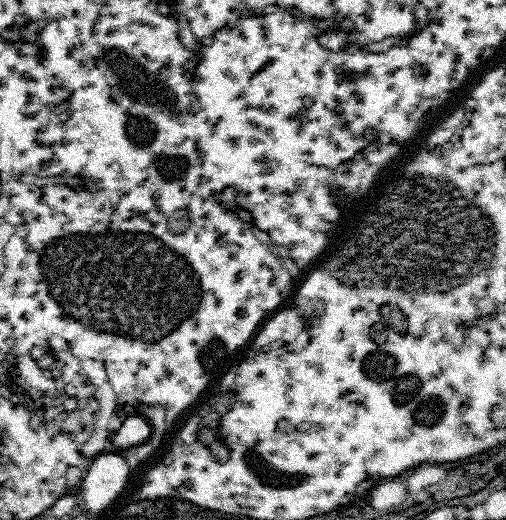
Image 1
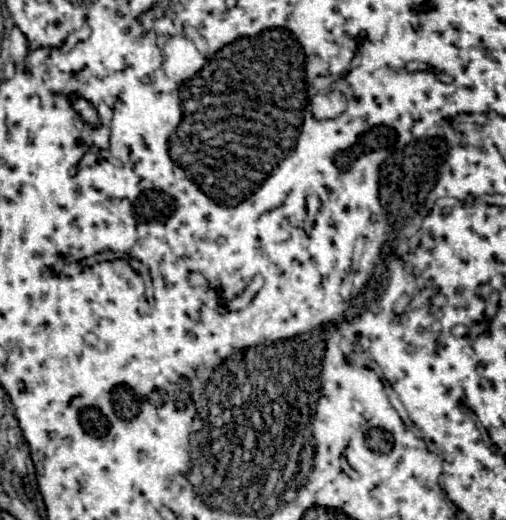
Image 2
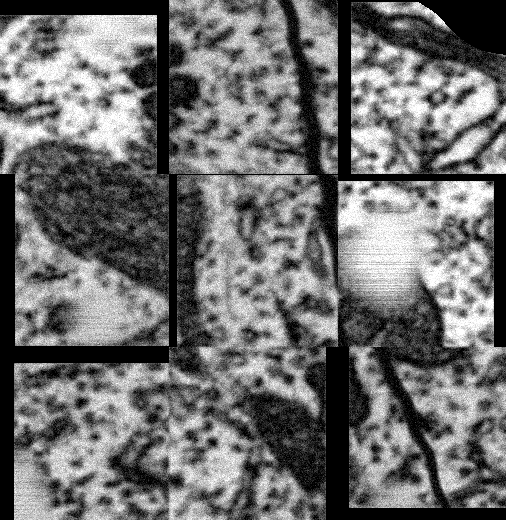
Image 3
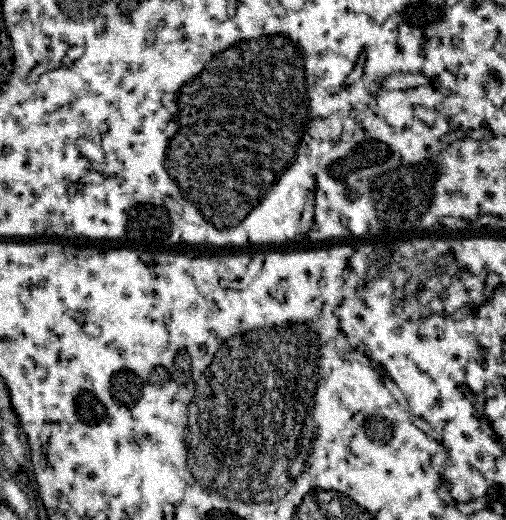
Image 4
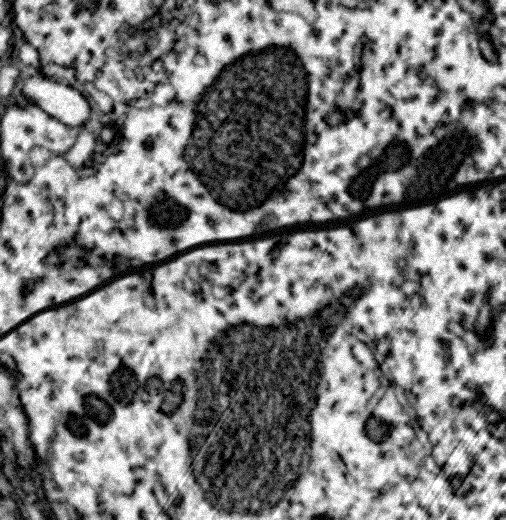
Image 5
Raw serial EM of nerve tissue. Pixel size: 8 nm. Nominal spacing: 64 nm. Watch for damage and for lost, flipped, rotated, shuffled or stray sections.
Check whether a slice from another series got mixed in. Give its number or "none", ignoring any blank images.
none

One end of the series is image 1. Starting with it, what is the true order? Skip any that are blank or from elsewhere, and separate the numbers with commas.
1, 5, 3, 2, 4

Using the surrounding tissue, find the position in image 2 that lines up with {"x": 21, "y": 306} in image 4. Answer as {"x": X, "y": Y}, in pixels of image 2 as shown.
{"x": 20, "y": 321}

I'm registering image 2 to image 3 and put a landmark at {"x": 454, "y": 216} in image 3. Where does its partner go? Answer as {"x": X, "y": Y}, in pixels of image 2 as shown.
{"x": 127, "y": 63}

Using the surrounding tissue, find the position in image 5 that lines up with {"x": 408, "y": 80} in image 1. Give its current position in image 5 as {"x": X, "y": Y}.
{"x": 439, "y": 397}

